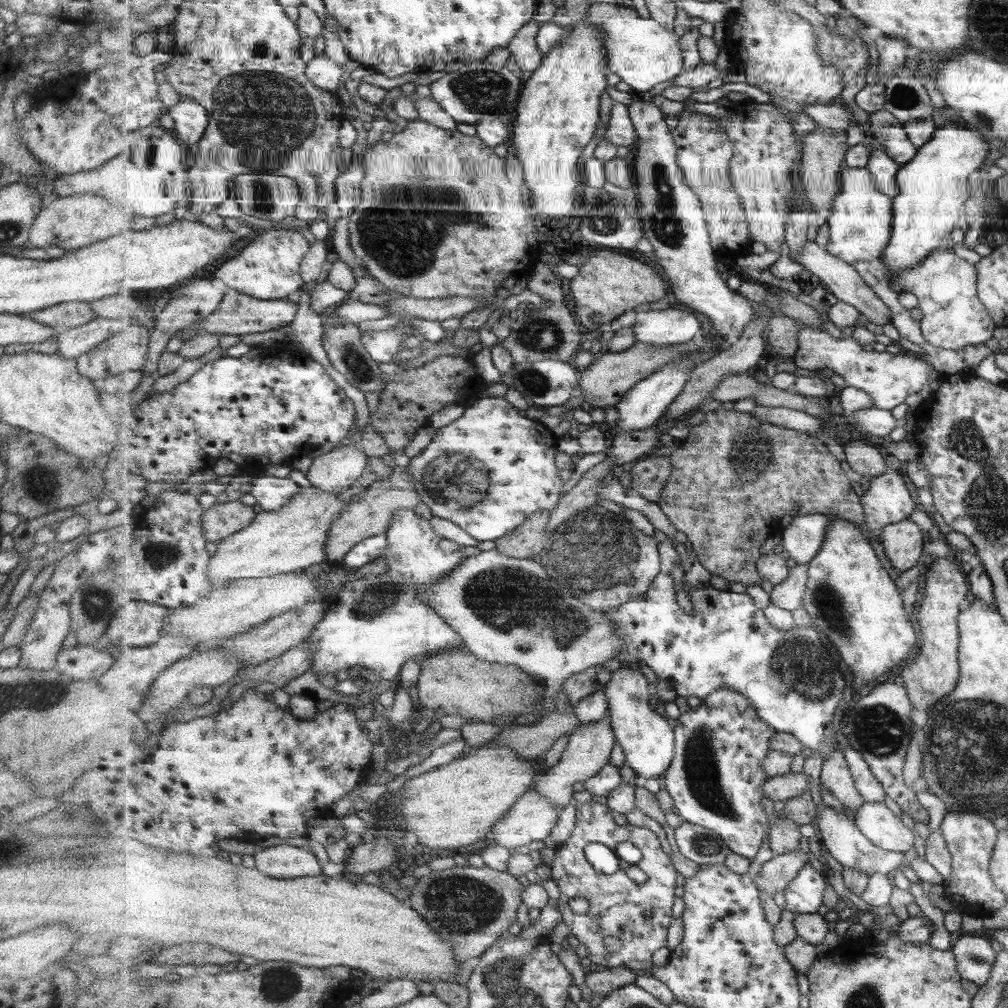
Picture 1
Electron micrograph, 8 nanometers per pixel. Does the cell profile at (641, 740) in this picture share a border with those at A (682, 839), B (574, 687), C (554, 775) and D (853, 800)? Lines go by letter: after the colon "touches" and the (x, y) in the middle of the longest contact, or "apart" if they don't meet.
A: apart
B: touches (610, 680)
C: touches (612, 728)
D: apart

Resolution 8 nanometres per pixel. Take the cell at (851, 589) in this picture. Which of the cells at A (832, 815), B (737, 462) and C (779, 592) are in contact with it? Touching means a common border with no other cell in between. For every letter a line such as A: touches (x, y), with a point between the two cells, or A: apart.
A: apart
B: touches (864, 537)
C: touches (806, 584)

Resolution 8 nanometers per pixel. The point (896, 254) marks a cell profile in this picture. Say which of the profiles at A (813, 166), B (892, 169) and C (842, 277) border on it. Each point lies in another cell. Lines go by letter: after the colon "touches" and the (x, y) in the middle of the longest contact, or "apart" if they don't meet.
A: apart
B: touches (897, 182)
C: apart

